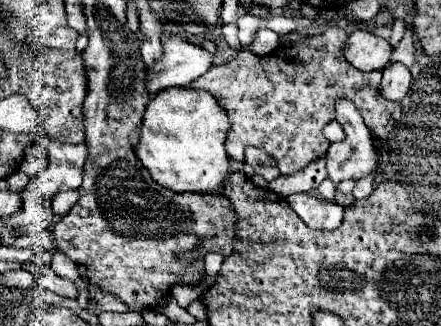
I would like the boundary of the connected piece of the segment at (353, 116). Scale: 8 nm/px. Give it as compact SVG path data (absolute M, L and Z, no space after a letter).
M340 98L340 100L336 100L334 110L336 110L336 120L342 124L342 128L346 132L346 140L330 144L330 150L326 154L328 156L328 176L334 184L340 184L342 180L348 180L348 178L360 180L360 178L368 176L370 172L374 172L378 166L378 158L376 158L376 152L372 146L372 134L370 134L368 126L364 124L364 120L360 118L360 112L356 110L354 102Z

